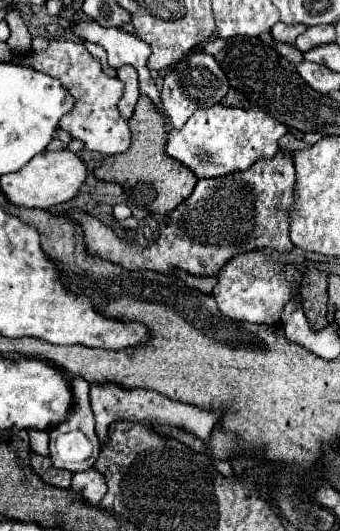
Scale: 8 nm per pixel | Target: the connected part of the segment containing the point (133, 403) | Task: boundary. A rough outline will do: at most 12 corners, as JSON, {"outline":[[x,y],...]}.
{"outline":[[91,386],[95,432],[121,418],[167,424],[207,440],[219,412],[153,390]]}

